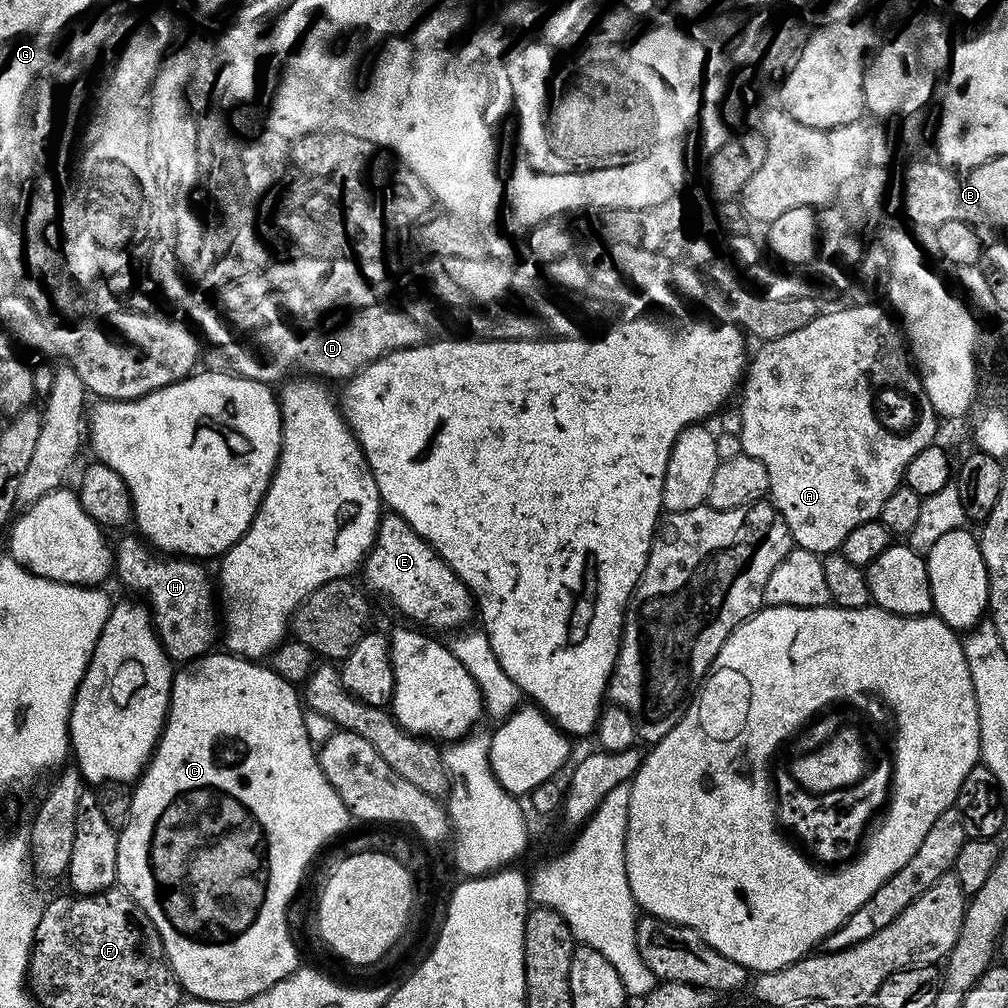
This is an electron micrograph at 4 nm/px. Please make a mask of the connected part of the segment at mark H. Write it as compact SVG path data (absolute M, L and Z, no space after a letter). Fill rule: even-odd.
M135 538L136 540L120 540L114 544L114 576L115 579L120 579L132 593L135 594L147 607L150 609L152 625L156 628L156 637L160 639L160 645L168 652L168 657L173 662L191 662L196 660L199 656L203 656L213 651L215 640L218 640L218 604L214 599L214 580L208 577L208 572L203 568L203 563L197 562L192 558L181 558L171 554L161 554L159 551L153 550L143 539Z

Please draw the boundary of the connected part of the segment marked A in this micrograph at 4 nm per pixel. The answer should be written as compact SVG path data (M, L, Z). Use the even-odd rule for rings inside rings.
M856 304L853 308L836 308L833 312L821 311L813 320L806 322L802 330L794 330L794 334L786 334L782 338L763 341L759 345L756 357L753 360L751 357L747 365L746 375L742 381L744 397L738 401L742 414L742 430L739 437L743 455L758 458L758 462L766 466L766 474L770 474L768 490L771 503L775 504L782 514L792 535L793 545L797 548L805 548L817 554L835 553L842 546L846 534L854 530L854 526L862 526L862 522L870 522L879 517L882 502L886 502L886 498L890 498L890 494L894 494L894 490L901 487L910 458L914 458L918 450L937 439L938 417L934 406L930 406L930 394L926 394L922 386L919 371L914 370L905 337L897 321L889 316L876 304Z

